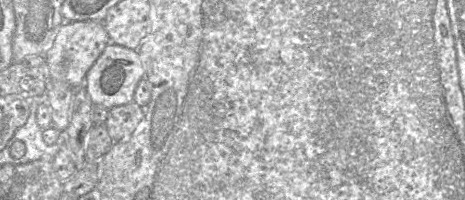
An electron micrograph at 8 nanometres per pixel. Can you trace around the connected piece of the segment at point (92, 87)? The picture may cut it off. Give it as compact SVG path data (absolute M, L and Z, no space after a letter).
M109 43L86 74L84 88L92 103L107 109L131 103L145 70L135 49Z

